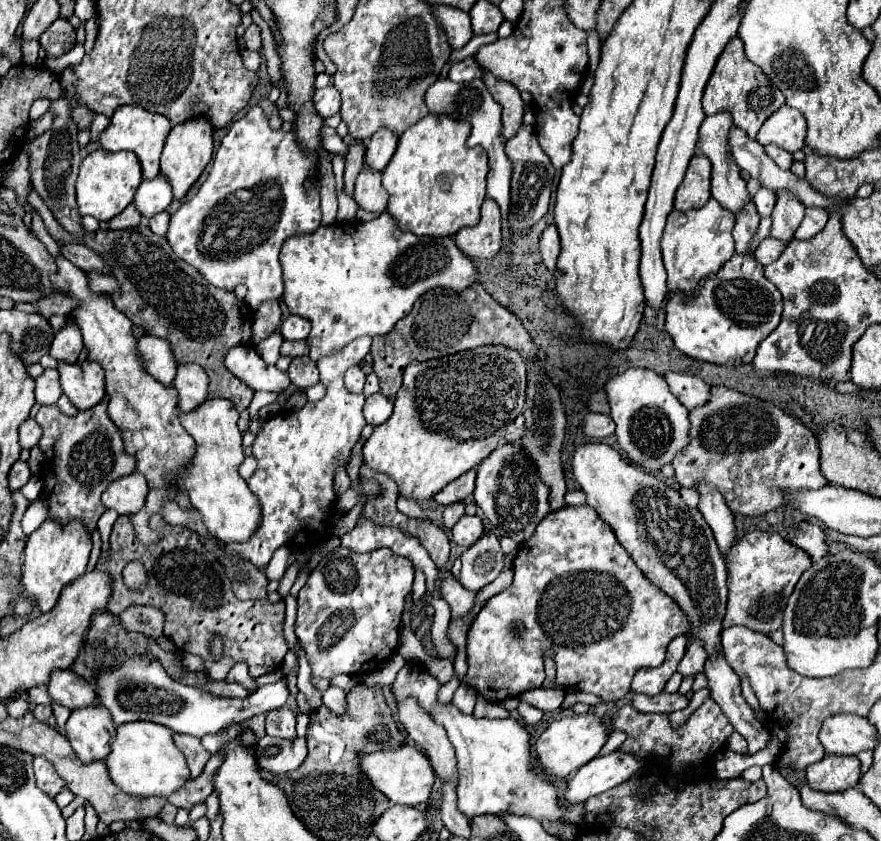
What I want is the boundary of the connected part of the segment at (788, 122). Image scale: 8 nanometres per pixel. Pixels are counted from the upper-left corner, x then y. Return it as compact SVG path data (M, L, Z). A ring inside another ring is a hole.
M781 106L765 120L757 132L757 142L763 146L775 144L787 152L797 152L805 146L805 118L791 106Z

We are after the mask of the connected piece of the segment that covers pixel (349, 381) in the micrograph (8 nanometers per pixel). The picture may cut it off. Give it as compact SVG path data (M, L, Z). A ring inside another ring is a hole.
M353 366L351 370L347 370L347 374L345 374L345 386L347 386L347 390L353 392L353 394L363 392L365 372L363 372L359 366Z

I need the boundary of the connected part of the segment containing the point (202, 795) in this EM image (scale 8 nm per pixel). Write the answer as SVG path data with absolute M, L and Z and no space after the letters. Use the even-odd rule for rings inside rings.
M220 753L211 756L203 770L203 776L199 780L189 780L187 786L183 786L183 790L177 790L169 798L169 802L187 810L191 810L197 802L205 802L207 796L213 792L213 777L222 762L223 756Z

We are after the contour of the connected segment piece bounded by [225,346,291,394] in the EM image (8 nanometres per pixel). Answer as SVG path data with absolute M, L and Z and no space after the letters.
M237 346L227 352L225 366L247 386L253 390L265 390L265 392L283 392L291 380L287 372L277 370L275 366L267 366L255 348L251 346Z

